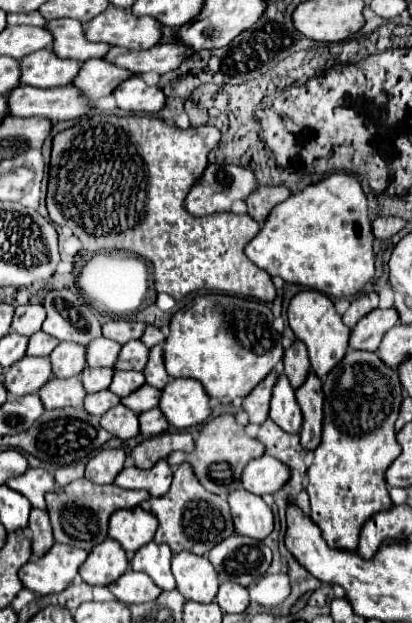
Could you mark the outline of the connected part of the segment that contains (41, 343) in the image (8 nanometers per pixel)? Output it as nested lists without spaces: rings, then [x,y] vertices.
[[[38,331],[38,333],[34,333],[34,335],[30,337],[30,341],[28,341],[28,351],[26,351],[26,353],[28,353],[28,355],[36,355],[36,357],[48,357],[58,343],[60,343],[58,339],[50,337],[50,335],[44,333],[44,331]]]

